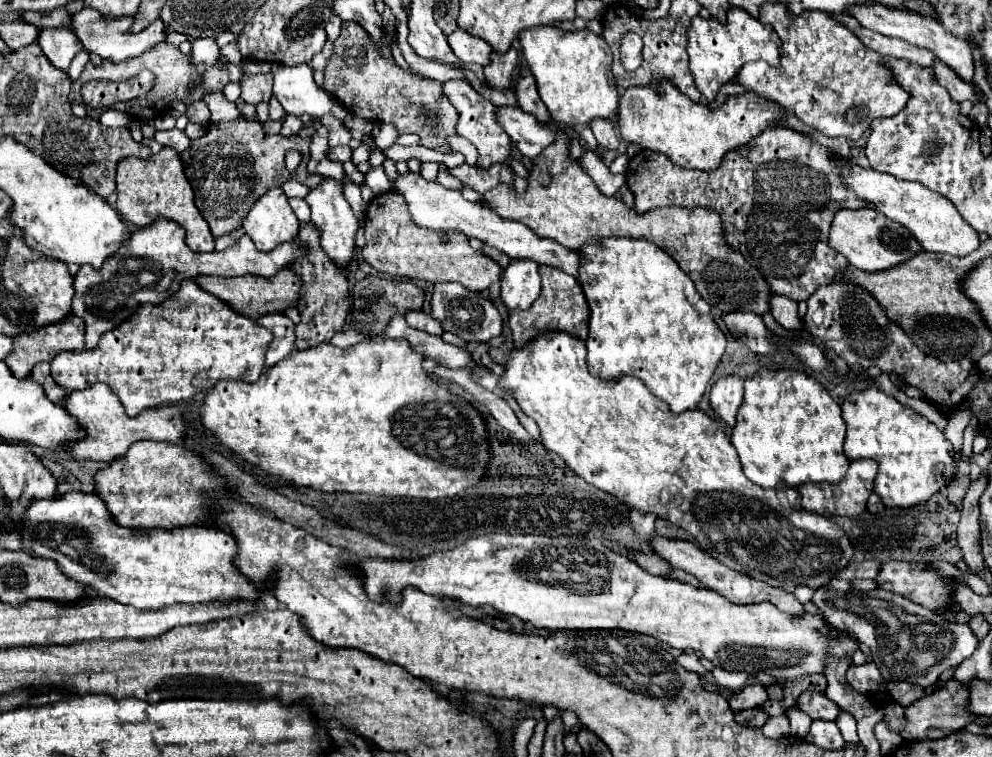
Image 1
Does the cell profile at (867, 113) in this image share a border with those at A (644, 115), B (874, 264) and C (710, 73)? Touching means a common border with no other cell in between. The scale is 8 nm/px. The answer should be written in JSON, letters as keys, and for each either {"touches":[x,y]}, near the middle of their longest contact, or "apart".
{"A":{"touches":[767,98]},"B":"apart","C":{"touches":[765,60]}}

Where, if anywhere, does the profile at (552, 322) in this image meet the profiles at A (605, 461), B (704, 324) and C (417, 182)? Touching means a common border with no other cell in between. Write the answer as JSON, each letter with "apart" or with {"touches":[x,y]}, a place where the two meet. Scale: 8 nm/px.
{"A":{"touches":[552,330]},"B":{"touches":[586,306]},"C":{"touches":[559,269]}}

